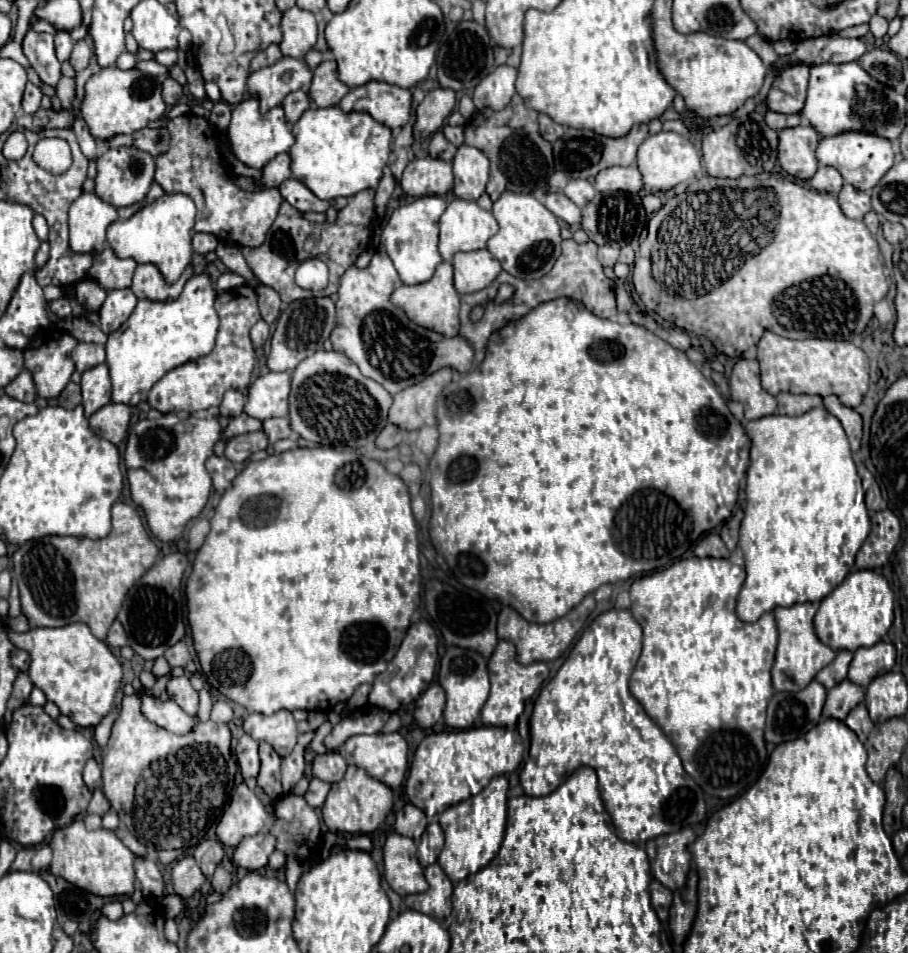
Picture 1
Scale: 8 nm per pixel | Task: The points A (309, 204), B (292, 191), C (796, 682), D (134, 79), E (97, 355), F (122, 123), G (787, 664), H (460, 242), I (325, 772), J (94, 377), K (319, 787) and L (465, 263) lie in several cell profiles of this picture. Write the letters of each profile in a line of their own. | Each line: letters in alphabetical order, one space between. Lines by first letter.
A B
C G
D F
E
H
I
J
K
L

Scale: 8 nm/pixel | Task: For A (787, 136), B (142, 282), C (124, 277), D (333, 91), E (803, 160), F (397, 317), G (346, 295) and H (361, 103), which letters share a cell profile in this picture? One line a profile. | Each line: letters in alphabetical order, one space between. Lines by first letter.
A E
B
C
D
F G
H

